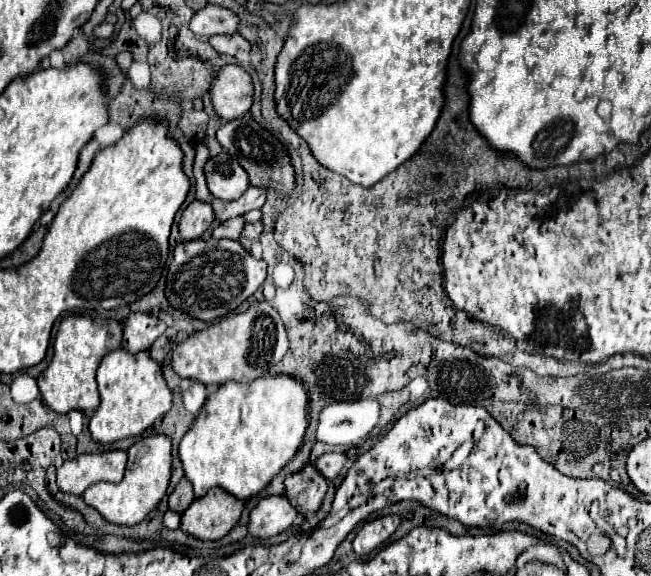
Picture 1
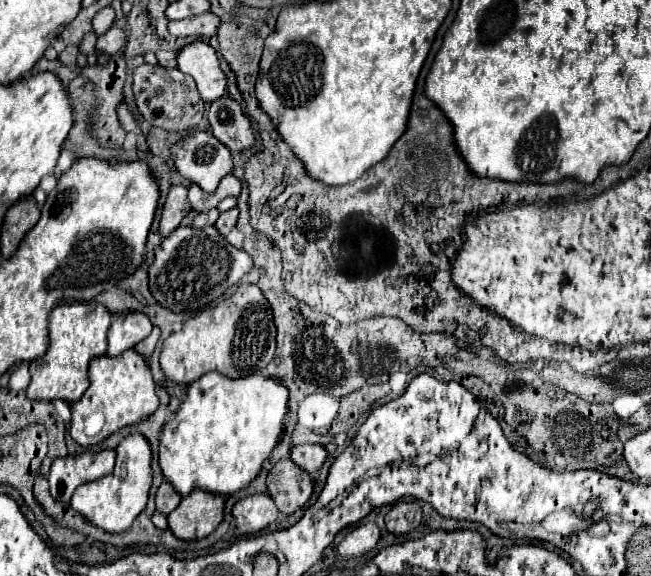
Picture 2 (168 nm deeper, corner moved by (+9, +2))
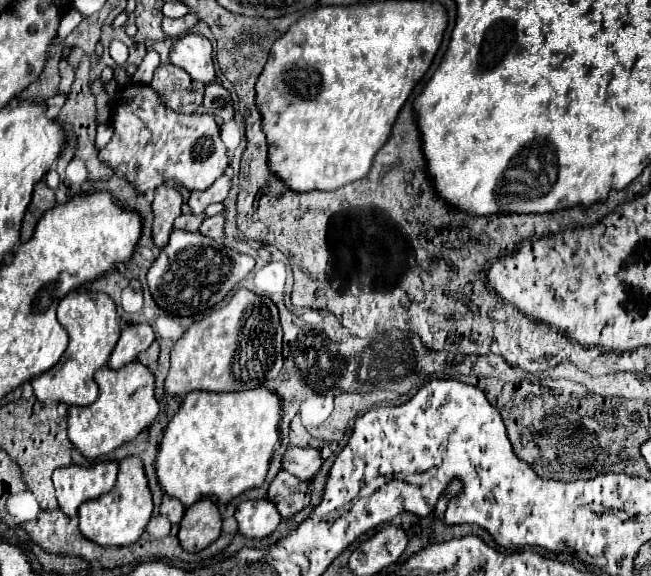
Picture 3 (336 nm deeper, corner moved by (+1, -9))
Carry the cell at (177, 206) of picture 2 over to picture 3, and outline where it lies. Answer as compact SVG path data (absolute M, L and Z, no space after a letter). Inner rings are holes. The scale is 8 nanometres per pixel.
M160 185L156 189L156 197L152 201L154 211L154 225L152 225L152 237L158 247L164 247L168 243L168 237L174 229L174 221L182 215L182 195L172 185Z

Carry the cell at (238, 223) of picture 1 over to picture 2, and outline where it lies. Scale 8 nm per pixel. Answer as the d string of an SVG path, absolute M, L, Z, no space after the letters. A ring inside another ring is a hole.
M212 208L212 210L208 210L208 212L200 212L200 214L196 214L196 216L194 216L194 220L192 220L192 226L194 226L194 228L212 226L216 218L218 218L218 210L216 210L216 208Z

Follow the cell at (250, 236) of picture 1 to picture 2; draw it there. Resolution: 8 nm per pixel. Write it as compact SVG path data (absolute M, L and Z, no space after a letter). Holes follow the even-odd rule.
M230 208L228 212L220 212L218 220L214 222L214 228L218 228L218 232L222 236L226 236L236 226L236 218L238 218L238 210L236 208Z

